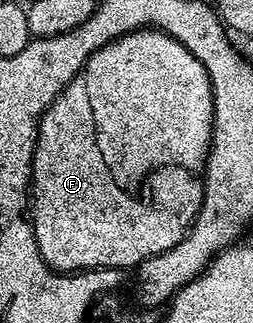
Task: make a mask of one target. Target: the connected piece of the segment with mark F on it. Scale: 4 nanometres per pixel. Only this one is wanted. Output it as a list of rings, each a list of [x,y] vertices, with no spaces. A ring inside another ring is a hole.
[[[80,89],[80,93],[72,93],[72,97],[80,97],[80,105],[72,109],[76,117],[68,117],[64,109],[56,113],[55,101],[41,117],[36,135],[29,188],[30,220],[36,233],[36,246],[44,262],[58,273],[137,268],[146,259],[174,247],[188,234],[204,198],[201,178],[191,170],[164,166],[152,181],[154,199],[147,205],[129,200],[114,187],[108,189],[104,167],[98,165],[100,159],[94,161],[88,157],[88,139],[92,131],[88,115],[90,95],[86,89]],[[68,121],[76,121],[76,129],[84,125],[84,133],[60,137],[64,129],[72,129]]]

